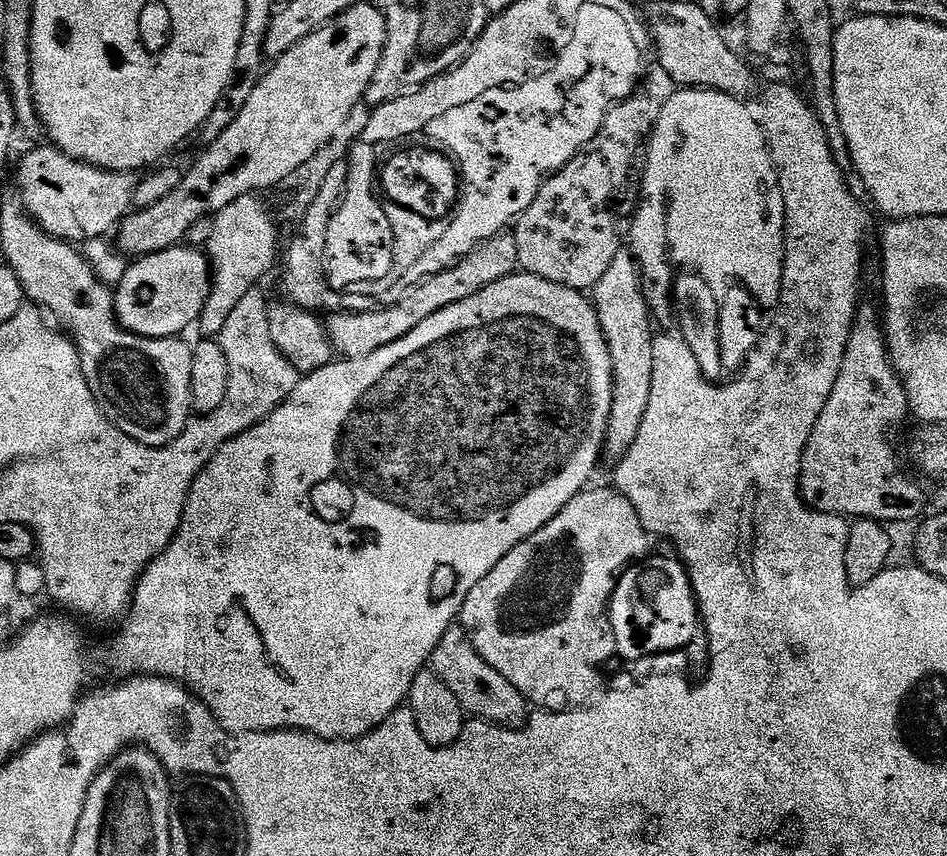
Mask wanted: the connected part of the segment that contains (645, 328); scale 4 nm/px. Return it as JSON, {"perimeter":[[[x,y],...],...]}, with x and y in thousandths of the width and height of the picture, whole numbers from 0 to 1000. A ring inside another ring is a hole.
{"perimeter":[[[666,289],[655,291],[653,301],[644,306],[644,315],[631,325],[628,336],[624,338],[623,349],[631,367],[636,390],[642,401],[647,436],[653,437],[648,449],[652,464],[660,463],[667,467],[671,463],[679,464],[684,457],[685,445],[681,443],[681,431],[688,423],[688,369],[684,366],[684,350],[680,347],[680,332],[676,328],[677,310]],[[676,430],[680,430],[680,435]],[[680,439],[680,444],[678,443]]]}

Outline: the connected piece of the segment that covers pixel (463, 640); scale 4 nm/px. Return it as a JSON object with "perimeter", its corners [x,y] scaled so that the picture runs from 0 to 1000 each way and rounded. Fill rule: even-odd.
{"perimeter":[[[478,731],[467,741],[467,750],[463,750],[456,771],[459,785],[471,801],[475,801],[479,815],[484,815],[495,838],[529,848],[541,848],[554,840],[560,827],[558,819],[542,799],[530,792],[530,787],[526,787],[526,783],[522,783],[522,778],[517,778],[517,773],[508,769],[505,759],[501,759],[489,731]]]}

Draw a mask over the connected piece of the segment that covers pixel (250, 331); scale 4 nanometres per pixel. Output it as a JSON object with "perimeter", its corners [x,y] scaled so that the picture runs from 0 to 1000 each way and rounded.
{"perimeter":[[[286,375],[252,376],[235,379],[228,390],[229,401],[243,428],[243,451],[239,456],[239,470],[245,467],[266,467],[266,492],[276,495],[288,475],[299,472],[314,454],[319,437],[297,414],[288,393]]]}

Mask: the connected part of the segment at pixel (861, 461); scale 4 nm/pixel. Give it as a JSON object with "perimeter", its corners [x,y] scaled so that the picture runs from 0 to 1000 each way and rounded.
{"perimeter":[[[954,443],[947,449],[887,449],[881,446],[881,456],[860,498],[860,502],[853,513],[853,520],[849,522],[847,540],[845,541],[845,577],[849,581],[850,589],[863,598],[879,598],[882,603],[892,605],[916,605],[939,610],[938,607],[967,607],[970,609],[977,602],[976,598],[976,575],[971,571],[971,565],[967,561],[962,561],[957,553],[950,548],[950,533],[946,529],[946,518],[950,514],[950,499],[955,495],[955,489],[960,488],[960,472],[958,458],[955,454]]]}

